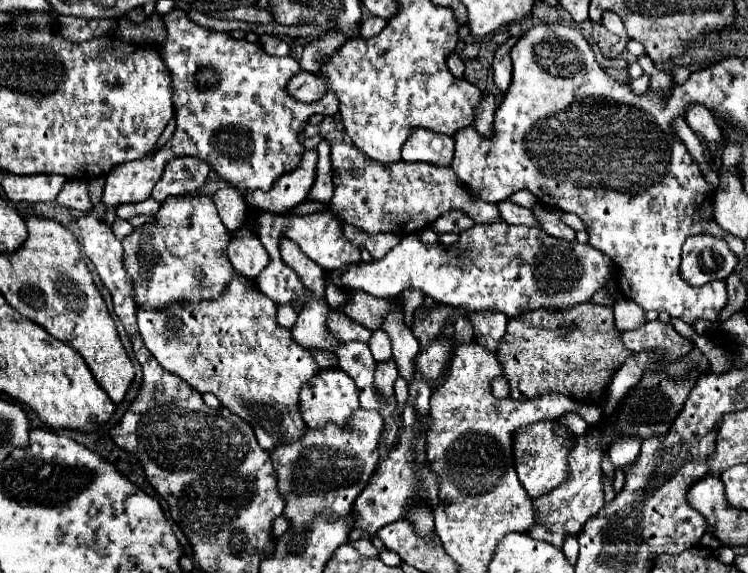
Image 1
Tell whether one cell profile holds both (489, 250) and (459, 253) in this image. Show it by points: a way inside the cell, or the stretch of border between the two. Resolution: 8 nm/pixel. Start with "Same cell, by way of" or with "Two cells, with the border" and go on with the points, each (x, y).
Same cell, by way of (471, 255)

